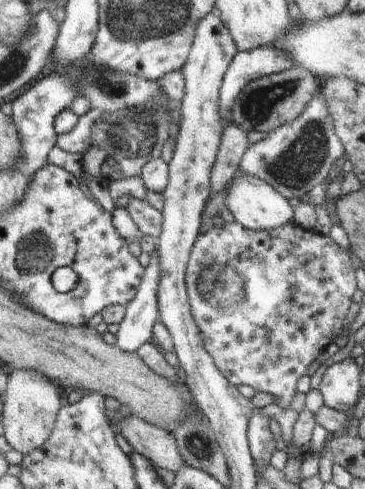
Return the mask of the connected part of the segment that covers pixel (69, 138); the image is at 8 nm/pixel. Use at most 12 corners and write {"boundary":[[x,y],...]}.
{"boundary":[[90,109],[72,131],[57,134],[55,145],[84,154],[91,146],[91,125],[103,115]]}

